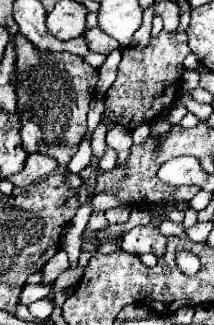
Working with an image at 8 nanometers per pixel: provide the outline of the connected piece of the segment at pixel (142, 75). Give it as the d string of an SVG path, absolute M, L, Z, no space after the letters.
M159 32L157 38L151 38L143 50L133 46L123 50L123 58L117 70L117 80L107 90L105 96L105 112L103 120L107 128L119 124L125 130L135 130L143 122L153 122L163 110L171 108L177 100L181 90L181 74L183 74L183 60L189 54L187 46L187 32L167 34Z

